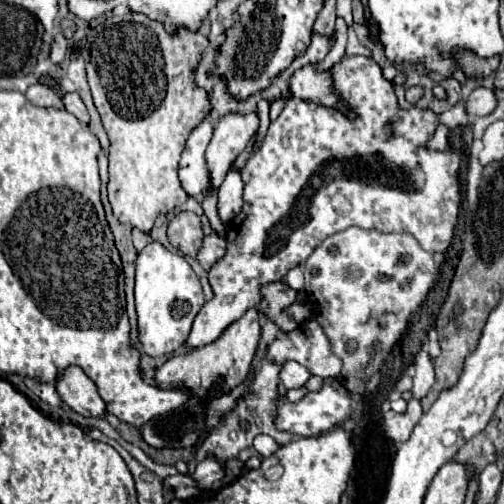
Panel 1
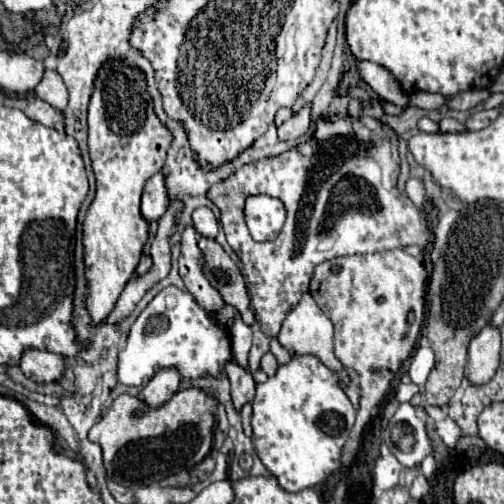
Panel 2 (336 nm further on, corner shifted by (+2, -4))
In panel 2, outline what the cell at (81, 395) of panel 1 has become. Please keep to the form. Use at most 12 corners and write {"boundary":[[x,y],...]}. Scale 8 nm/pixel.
{"boundary":[[25,349],[19,367],[37,383],[55,383],[61,355]]}

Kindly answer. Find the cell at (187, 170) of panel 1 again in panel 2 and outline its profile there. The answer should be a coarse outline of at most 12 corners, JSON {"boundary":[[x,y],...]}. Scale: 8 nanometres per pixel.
{"boundary":[[157,173],[145,183],[141,215],[161,219],[169,199],[165,177]]}

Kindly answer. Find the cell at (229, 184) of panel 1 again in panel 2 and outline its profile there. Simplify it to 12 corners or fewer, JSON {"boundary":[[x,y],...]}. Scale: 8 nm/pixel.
{"boundary":[[207,207],[193,211],[193,227],[199,235],[215,239],[219,227]]}

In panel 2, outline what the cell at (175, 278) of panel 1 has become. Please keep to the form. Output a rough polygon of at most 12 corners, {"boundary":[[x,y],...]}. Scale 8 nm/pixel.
{"boundary":[[161,289],[119,351],[119,383],[221,377],[231,337],[189,291]]}

